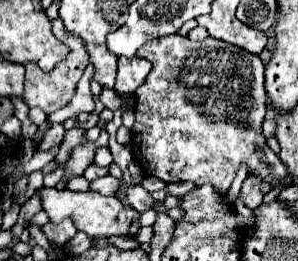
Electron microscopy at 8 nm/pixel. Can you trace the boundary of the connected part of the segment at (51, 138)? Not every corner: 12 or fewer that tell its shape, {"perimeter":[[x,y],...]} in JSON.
{"perimeter":[[63,125],[53,127],[39,143],[41,151],[49,151],[61,145]]}

